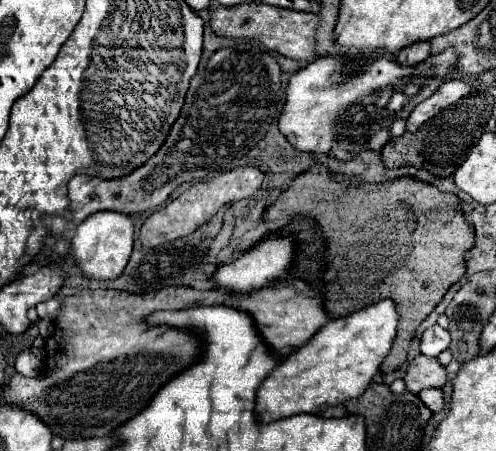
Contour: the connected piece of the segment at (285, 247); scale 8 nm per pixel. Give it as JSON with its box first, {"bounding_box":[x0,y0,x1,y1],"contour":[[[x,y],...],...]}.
{"bounding_box":[215,238,293,292],"contour":[[[267,238],[259,246],[247,250],[237,258],[233,264],[219,266],[215,270],[215,280],[219,282],[219,288],[229,288],[233,292],[251,292],[255,288],[269,286],[279,274],[285,274],[293,262],[293,240],[291,238]]]}

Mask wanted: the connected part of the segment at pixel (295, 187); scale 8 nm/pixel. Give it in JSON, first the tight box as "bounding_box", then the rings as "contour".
{"bounding_box":[265,166,473,374],"contour":[[[313,166],[299,174],[287,190],[265,210],[265,220],[275,222],[283,216],[307,216],[315,222],[317,232],[325,238],[327,250],[325,258],[325,290],[323,290],[323,310],[331,320],[343,318],[357,310],[363,310],[379,300],[393,300],[399,312],[397,336],[391,346],[389,356],[381,364],[381,374],[391,374],[397,370],[405,358],[411,338],[417,326],[431,314],[431,310],[441,302],[449,286],[459,282],[465,274],[465,250],[473,248],[473,228],[463,218],[459,210],[459,198],[453,194],[443,194],[435,186],[419,182],[415,178],[399,178],[383,184],[345,184],[335,180],[323,166]]]}

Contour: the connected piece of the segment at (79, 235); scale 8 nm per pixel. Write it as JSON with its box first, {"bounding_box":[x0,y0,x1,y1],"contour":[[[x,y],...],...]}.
{"bounding_box":[71,212,133,280],"contour":[[[95,212],[83,224],[77,226],[75,236],[71,240],[73,254],[77,258],[79,268],[91,276],[101,280],[117,278],[131,256],[133,250],[133,220],[131,216],[123,216],[121,212]]]}

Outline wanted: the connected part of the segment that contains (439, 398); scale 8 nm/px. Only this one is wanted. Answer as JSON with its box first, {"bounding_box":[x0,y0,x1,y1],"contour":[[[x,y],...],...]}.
{"bounding_box":[419,388,443,412],"contour":[[[427,388],[427,390],[421,390],[419,392],[419,398],[421,402],[431,408],[431,412],[439,412],[443,408],[443,394],[439,388]]]}

